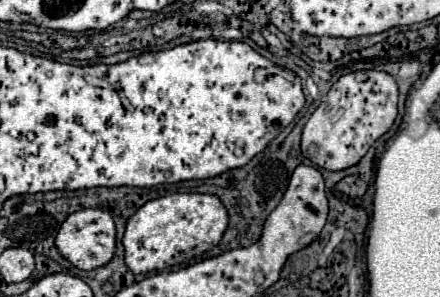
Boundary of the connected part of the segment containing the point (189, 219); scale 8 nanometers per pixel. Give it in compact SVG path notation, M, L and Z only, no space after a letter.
M172 193L146 201L127 220L122 237L124 261L134 275L162 271L166 267L186 263L208 247L216 247L226 231L226 207L216 195L204 193Z

